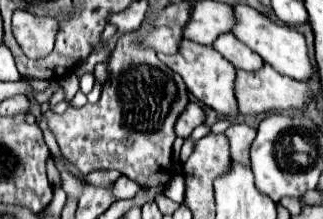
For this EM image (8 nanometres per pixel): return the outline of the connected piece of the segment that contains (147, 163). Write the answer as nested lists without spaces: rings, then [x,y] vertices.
[[[139,32],[125,34],[109,62],[109,80],[97,104],[69,108],[63,114],[47,112],[47,124],[57,138],[61,154],[73,162],[83,176],[93,170],[119,170],[141,188],[167,186],[173,178],[171,150],[175,120],[189,104],[183,80],[171,72],[153,48],[139,44]]]

